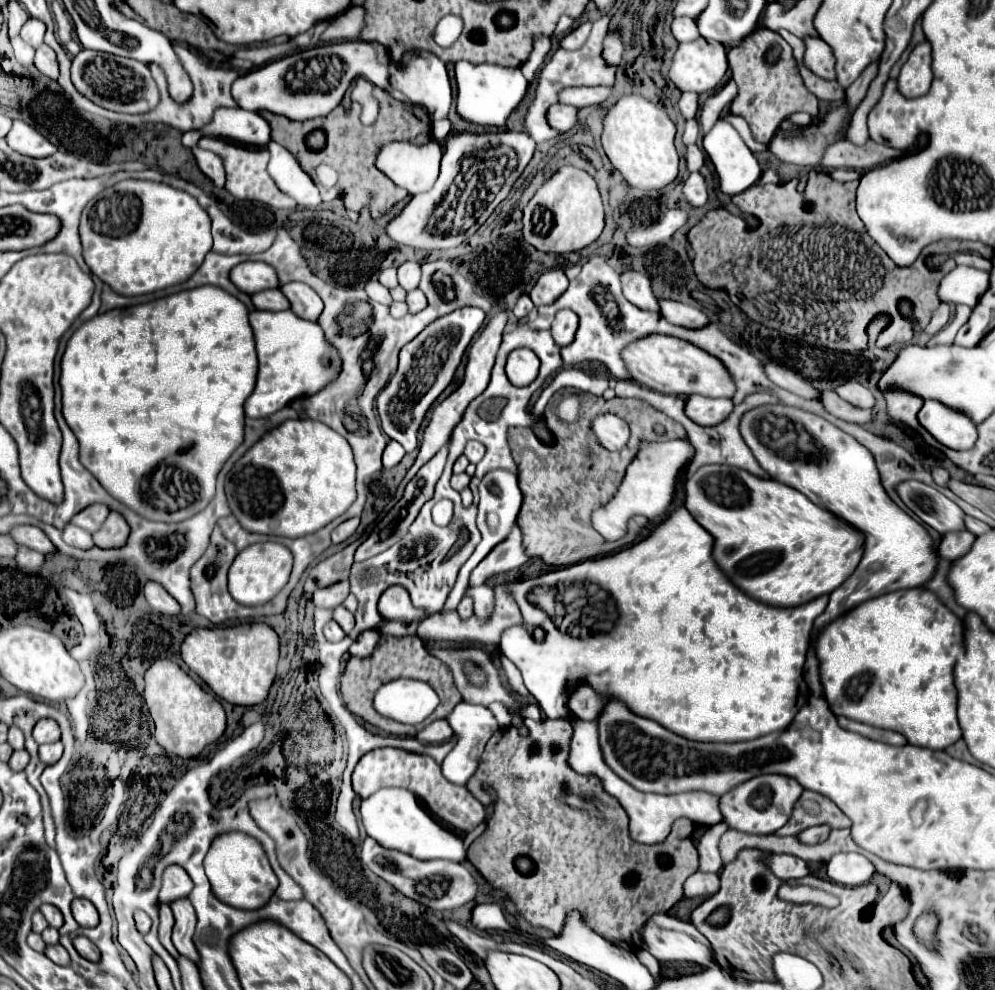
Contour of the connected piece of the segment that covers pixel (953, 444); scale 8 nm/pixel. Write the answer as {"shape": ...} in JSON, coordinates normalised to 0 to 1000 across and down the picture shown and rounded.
{"shape":[[[931,405],[923,417],[923,425],[943,447],[961,456],[975,454],[983,439],[973,421],[943,409],[943,405]]]}

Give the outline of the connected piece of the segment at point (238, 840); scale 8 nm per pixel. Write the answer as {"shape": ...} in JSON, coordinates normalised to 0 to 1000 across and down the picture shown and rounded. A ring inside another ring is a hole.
{"shape":[[[239,839],[223,841],[213,849],[205,868],[205,878],[213,892],[215,904],[223,912],[235,914],[239,918],[257,918],[257,916],[267,914],[267,908],[271,908],[279,896],[279,888],[269,872],[263,852]]]}

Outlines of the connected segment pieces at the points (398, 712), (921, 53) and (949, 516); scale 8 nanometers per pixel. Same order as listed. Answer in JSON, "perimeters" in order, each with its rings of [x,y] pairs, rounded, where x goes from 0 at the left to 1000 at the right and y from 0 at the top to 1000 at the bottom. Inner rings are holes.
{"perimeters":[[[[396,686],[378,698],[376,716],[402,730],[424,730],[440,712],[436,696],[418,686]]],[[[925,43],[915,54],[913,62],[907,66],[905,76],[901,80],[903,92],[911,100],[927,98],[933,94],[937,84],[937,72],[935,72],[935,45]]],[[[907,486],[901,490],[901,498],[917,518],[921,518],[945,540],[959,534],[969,534],[967,514],[939,492],[925,486]]]]}

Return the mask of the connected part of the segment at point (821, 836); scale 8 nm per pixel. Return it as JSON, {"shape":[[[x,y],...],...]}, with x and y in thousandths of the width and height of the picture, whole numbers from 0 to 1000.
{"shape":[[[820,833],[820,835],[812,835],[806,841],[802,841],[802,849],[810,852],[810,854],[818,854],[822,849],[828,849],[834,841],[832,833]]]}

